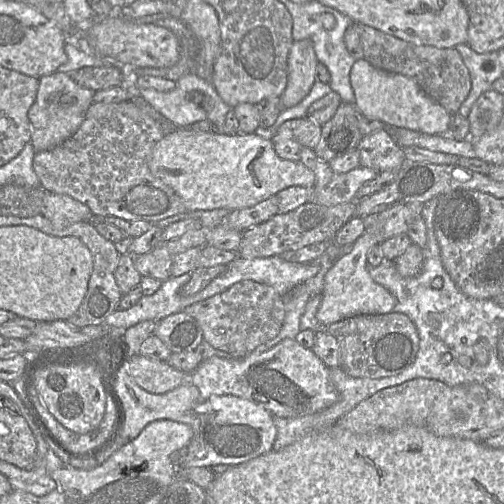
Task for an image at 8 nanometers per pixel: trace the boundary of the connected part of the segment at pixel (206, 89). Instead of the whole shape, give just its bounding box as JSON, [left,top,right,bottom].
[137,72,232,133]

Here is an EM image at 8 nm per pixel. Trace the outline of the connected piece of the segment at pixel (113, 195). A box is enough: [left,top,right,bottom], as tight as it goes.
[33,101,187,224]

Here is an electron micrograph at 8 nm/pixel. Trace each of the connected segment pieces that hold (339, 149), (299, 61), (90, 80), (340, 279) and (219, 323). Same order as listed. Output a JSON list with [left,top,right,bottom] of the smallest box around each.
[[313,101,363,162],[280,40,317,110],[71,66,124,91],[316,231,396,327],[183,280,285,358]]

